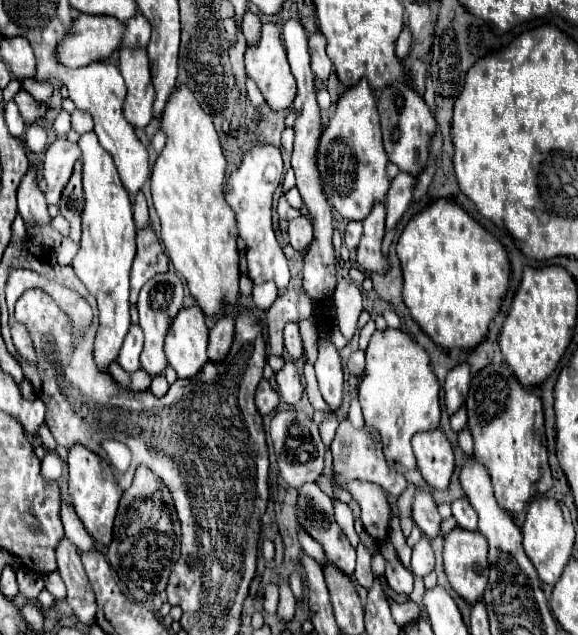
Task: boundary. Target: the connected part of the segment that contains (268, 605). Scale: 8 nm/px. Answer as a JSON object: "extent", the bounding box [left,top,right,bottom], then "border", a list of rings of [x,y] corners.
{"extent":[263,585,277,615],"border":[[[275,585],[263,587],[263,607],[269,615],[275,613],[275,609],[277,609],[277,587]]]}

